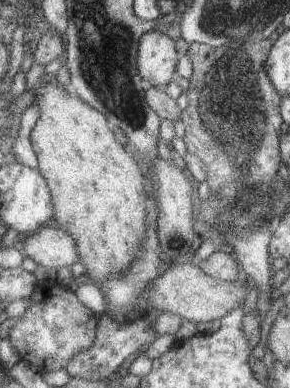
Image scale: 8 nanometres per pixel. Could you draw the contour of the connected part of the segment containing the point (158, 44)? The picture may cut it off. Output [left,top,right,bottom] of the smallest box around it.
[138,31,180,87]

